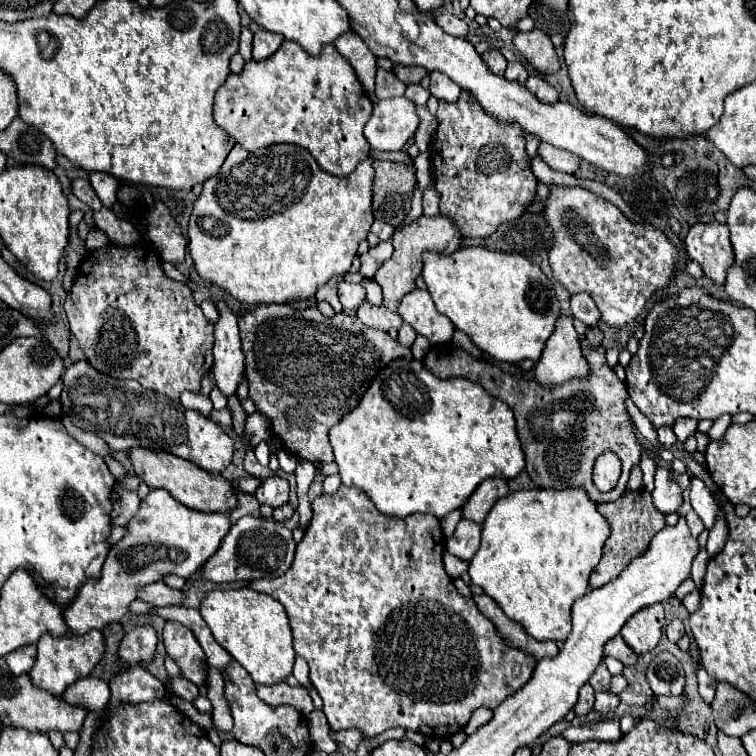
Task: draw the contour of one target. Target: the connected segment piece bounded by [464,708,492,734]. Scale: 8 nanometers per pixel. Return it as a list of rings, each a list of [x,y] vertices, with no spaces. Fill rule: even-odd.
[[[478,708],[478,710],[470,716],[470,722],[466,724],[464,732],[466,732],[466,734],[472,734],[476,728],[480,728],[482,724],[486,724],[490,718],[492,718],[492,710],[488,710],[488,708]]]

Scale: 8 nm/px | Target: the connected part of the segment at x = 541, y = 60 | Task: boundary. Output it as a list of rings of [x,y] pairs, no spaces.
[[[540,30],[518,32],[514,36],[514,48],[540,72],[554,74],[560,70],[560,60],[556,56],[554,44]]]

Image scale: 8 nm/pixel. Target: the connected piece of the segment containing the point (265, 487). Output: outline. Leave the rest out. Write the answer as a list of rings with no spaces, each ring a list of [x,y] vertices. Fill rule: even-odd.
[[[272,476],[272,478],[266,478],[258,490],[254,492],[254,496],[258,498],[260,504],[268,504],[272,508],[278,508],[280,504],[288,502],[288,482],[284,478],[278,478],[278,476]]]

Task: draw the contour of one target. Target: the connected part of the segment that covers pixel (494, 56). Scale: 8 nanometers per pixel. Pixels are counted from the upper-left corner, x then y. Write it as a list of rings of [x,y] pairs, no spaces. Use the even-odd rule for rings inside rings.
[[[488,48],[484,54],[482,54],[482,58],[486,60],[486,64],[490,66],[490,70],[494,72],[494,74],[504,74],[504,70],[506,70],[506,58],[504,58],[504,54],[498,50],[498,48]]]

